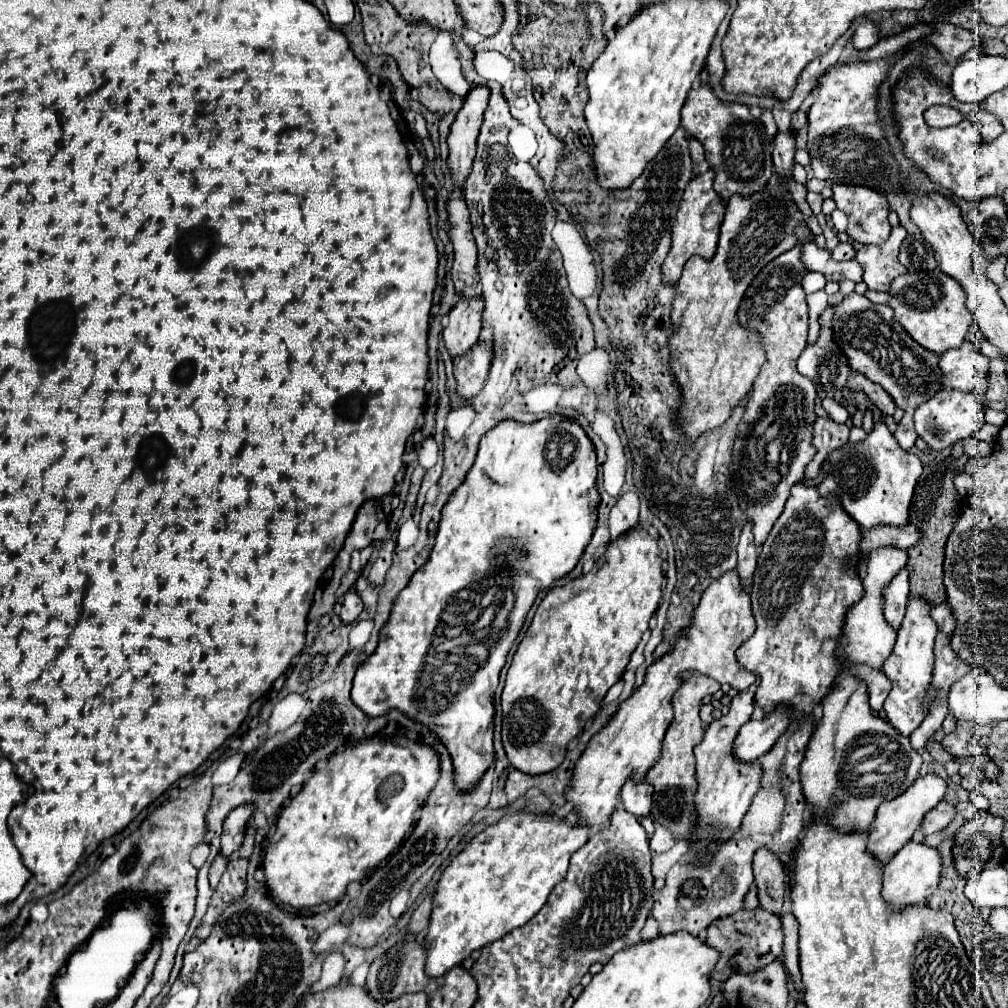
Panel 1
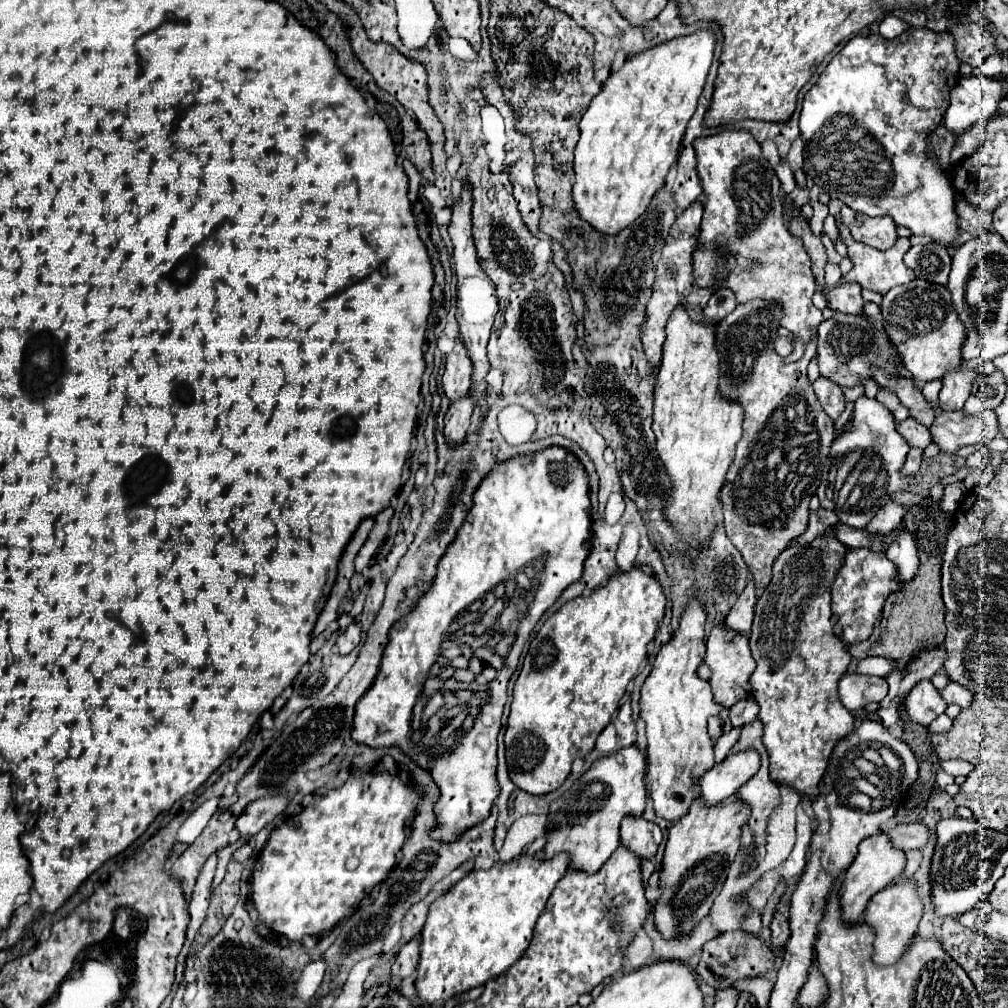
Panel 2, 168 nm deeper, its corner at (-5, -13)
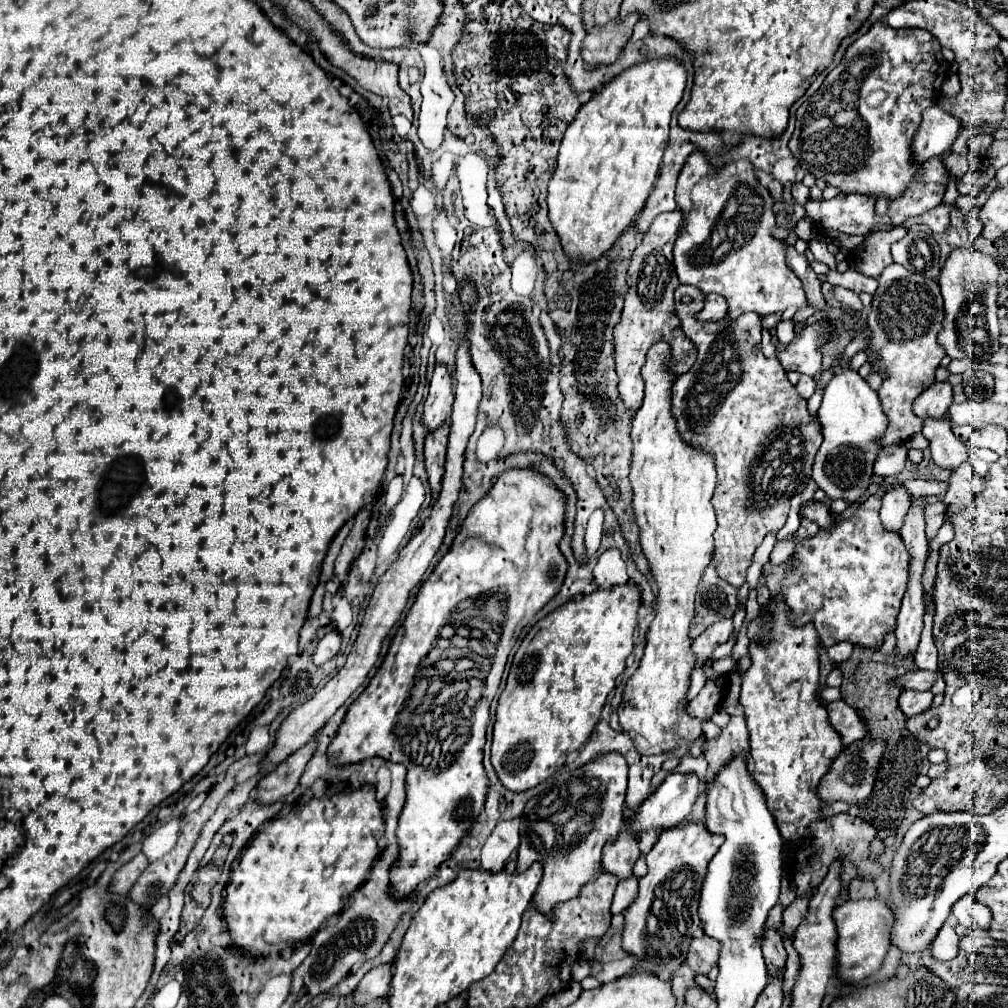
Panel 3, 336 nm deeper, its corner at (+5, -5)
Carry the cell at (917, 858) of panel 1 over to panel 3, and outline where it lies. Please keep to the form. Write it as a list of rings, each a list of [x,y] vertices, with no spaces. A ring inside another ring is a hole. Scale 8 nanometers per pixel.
[[[860,898],[848,900],[834,910],[834,920],[838,928],[838,976],[844,982],[860,982],[880,970],[882,960],[892,946],[892,922],[894,914],[882,898]]]

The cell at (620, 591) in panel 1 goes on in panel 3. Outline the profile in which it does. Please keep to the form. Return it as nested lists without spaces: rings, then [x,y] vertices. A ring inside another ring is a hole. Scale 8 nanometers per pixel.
[[[626,582],[608,590],[594,590],[552,610],[546,618],[536,622],[522,640],[508,674],[504,692],[500,694],[492,740],[492,766],[500,782],[514,792],[524,792],[542,784],[552,776],[572,752],[578,752],[596,724],[606,704],[608,694],[616,686],[616,678],[632,654],[632,634],[638,626],[638,610],[642,606],[642,588]]]

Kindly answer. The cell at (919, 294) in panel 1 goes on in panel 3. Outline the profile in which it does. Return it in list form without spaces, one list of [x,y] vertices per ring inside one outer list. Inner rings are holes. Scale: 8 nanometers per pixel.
[[[890,264],[878,278],[880,286],[868,312],[868,328],[872,332],[872,348],[878,352],[886,368],[884,384],[878,390],[882,410],[888,416],[888,430],[882,436],[882,446],[904,442],[922,430],[922,418],[912,412],[914,398],[934,382],[934,372],[946,356],[938,344],[938,334],[944,322],[944,304],[936,280],[912,274],[900,264]]]

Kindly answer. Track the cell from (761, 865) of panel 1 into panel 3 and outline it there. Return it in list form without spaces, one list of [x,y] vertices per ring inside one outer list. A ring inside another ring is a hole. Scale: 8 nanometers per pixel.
[[[766,928],[762,934],[762,952],[764,960],[768,966],[768,974],[778,974],[784,968],[786,962],[786,950],[784,950],[784,940],[782,932],[774,928]]]

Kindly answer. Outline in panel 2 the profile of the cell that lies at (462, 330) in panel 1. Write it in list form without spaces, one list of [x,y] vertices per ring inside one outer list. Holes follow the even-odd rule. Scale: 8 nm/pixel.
[[[458,340],[454,352],[446,356],[446,370],[442,376],[442,392],[448,396],[450,404],[468,394],[470,374],[472,374],[470,358],[466,354],[466,348]]]

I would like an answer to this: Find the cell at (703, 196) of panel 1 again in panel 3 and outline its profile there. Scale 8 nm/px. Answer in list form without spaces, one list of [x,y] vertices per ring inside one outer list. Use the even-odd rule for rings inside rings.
[[[678,208],[672,210],[672,212],[664,212],[664,214],[656,216],[656,220],[652,222],[644,240],[634,250],[634,256],[632,256],[632,262],[630,262],[628,294],[626,294],[622,318],[614,328],[614,344],[616,344],[614,358],[616,358],[616,372],[618,372],[618,378],[620,378],[618,392],[624,400],[624,404],[632,412],[636,412],[638,406],[642,404],[640,368],[644,366],[648,348],[656,340],[668,338],[668,342],[672,344],[672,356],[676,358],[672,370],[676,370],[676,374],[688,372],[690,366],[696,360],[696,348],[684,336],[682,326],[680,326],[680,318],[674,310],[674,304],[676,304],[674,290],[678,288],[680,282],[676,278],[674,266],[672,266],[672,250],[674,250],[676,234],[680,230],[680,220],[682,220],[682,214],[678,212]]]

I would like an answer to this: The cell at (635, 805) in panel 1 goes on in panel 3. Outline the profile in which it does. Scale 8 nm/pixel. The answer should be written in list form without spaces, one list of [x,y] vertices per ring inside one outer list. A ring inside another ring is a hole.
[[[626,826],[616,842],[608,842],[608,846],[604,846],[604,858],[602,858],[602,868],[612,872],[614,876],[628,878],[632,874],[632,866],[634,862],[640,858],[640,846],[638,846],[640,838],[636,838],[636,834],[632,834],[630,826]]]

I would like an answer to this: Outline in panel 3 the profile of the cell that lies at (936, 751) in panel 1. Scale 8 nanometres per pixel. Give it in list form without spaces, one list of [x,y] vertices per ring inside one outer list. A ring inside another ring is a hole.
[[[858,644],[854,646],[852,656],[846,662],[838,664],[838,670],[844,672],[844,682],[842,682],[844,702],[862,712],[862,716],[868,722],[872,738],[888,742],[888,752],[884,754],[878,780],[874,784],[874,792],[872,796],[868,796],[864,802],[858,804],[858,816],[878,828],[894,828],[904,818],[906,802],[910,800],[910,788],[914,786],[922,764],[918,740],[906,728],[906,716],[898,708],[898,696],[902,694],[902,686],[896,684],[900,676],[918,670],[914,662],[914,654],[902,658],[894,652],[884,654],[880,652],[880,648],[868,648]]]

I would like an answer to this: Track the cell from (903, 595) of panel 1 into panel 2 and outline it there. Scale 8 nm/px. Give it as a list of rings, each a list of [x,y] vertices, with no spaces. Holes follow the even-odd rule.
[[[906,526],[896,528],[896,538],[888,546],[886,556],[898,566],[902,582],[910,582],[914,578],[914,574],[918,572],[920,560],[918,560],[918,554],[916,554],[914,536],[910,534],[910,530]]]

